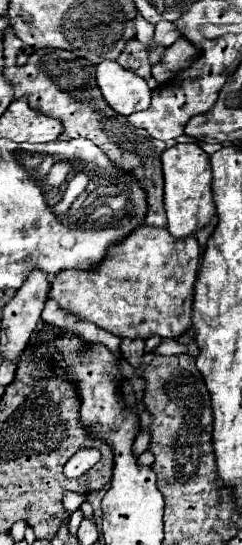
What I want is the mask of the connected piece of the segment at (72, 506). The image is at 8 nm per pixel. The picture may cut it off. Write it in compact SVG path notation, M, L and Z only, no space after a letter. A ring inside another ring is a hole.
M68 491L64 493L62 503L68 511L73 512L79 509L83 501L85 501L85 497L83 495Z

